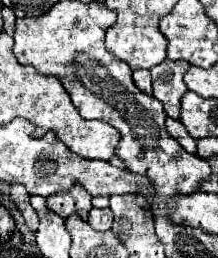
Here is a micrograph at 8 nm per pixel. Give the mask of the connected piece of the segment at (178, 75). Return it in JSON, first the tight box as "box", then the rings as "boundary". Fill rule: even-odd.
{"box":[149,60,189,118],"boundary":[[[163,60],[149,70],[153,78],[153,96],[163,104],[169,118],[179,118],[179,100],[187,92],[187,86],[183,82],[187,68],[189,64],[185,62]]]}

